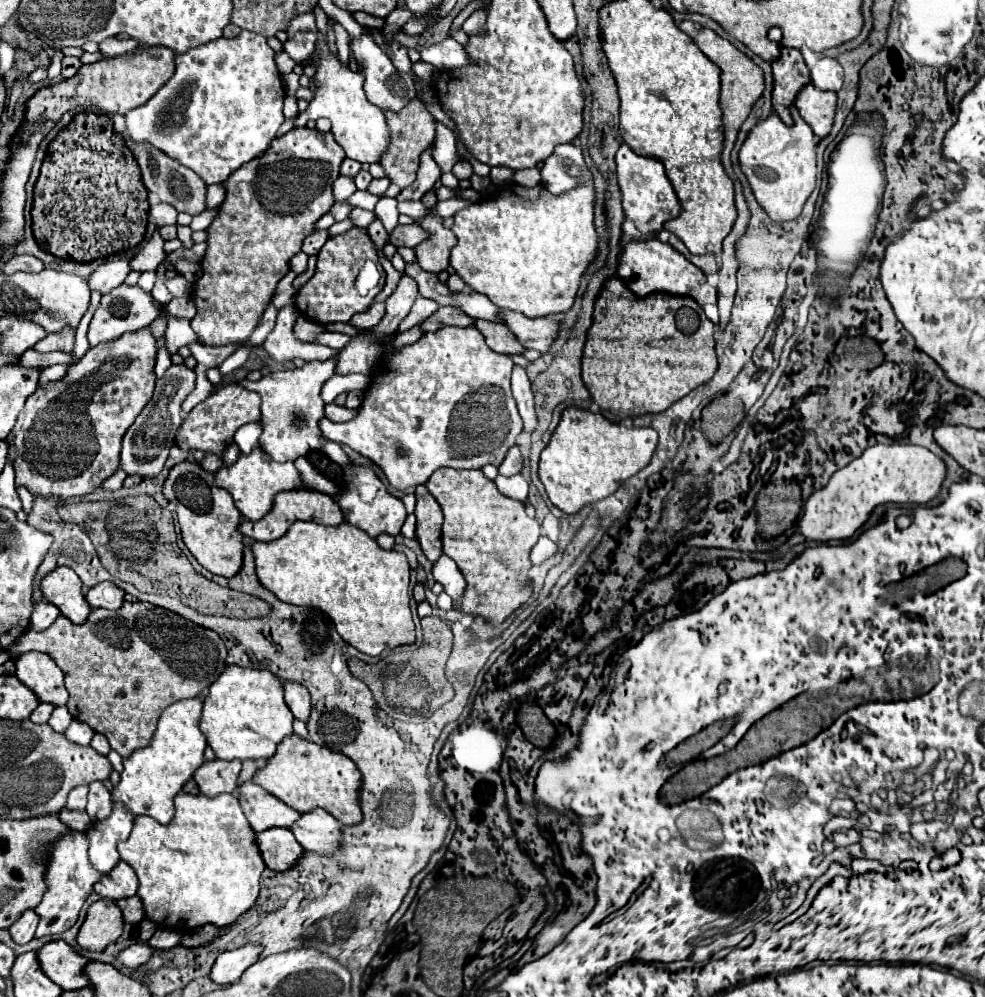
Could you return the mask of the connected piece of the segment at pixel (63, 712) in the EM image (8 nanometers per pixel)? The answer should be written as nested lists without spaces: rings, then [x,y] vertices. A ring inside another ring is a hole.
[[[56,707],[54,713],[52,713],[52,717],[50,717],[50,721],[48,721],[48,725],[50,725],[56,733],[64,733],[66,727],[70,725],[70,721],[72,721],[72,715],[68,713],[68,709],[66,709],[66,707]]]

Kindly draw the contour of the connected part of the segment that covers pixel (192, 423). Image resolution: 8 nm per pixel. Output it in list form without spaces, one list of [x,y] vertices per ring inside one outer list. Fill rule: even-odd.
[[[230,383],[220,391],[214,391],[206,401],[196,405],[180,425],[176,433],[176,443],[182,449],[198,449],[198,451],[212,451],[222,457],[226,443],[232,441],[238,427],[258,421],[260,419],[260,395],[254,391],[246,391],[238,383]]]

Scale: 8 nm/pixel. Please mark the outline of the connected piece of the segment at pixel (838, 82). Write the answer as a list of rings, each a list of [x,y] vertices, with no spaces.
[[[822,57],[810,69],[810,79],[812,79],[812,85],[822,91],[838,91],[844,81],[842,65],[832,57]]]

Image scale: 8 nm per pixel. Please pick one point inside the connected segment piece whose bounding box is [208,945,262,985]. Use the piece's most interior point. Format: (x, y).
(229, 966)

